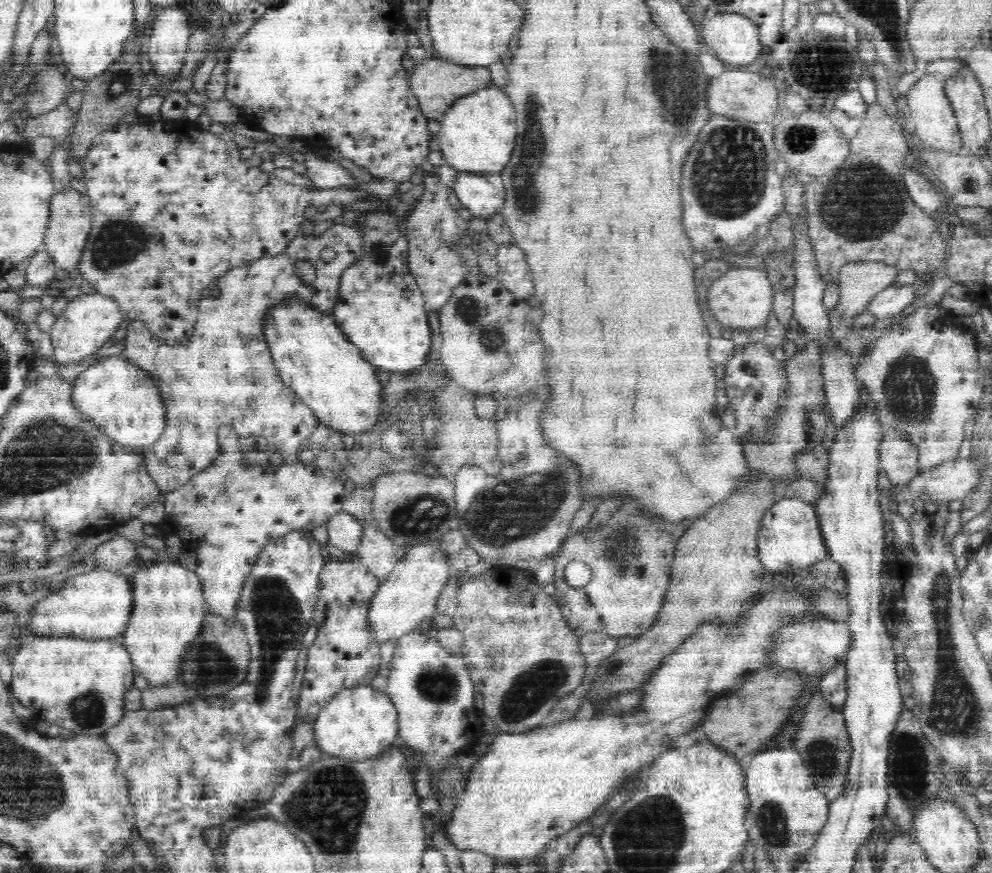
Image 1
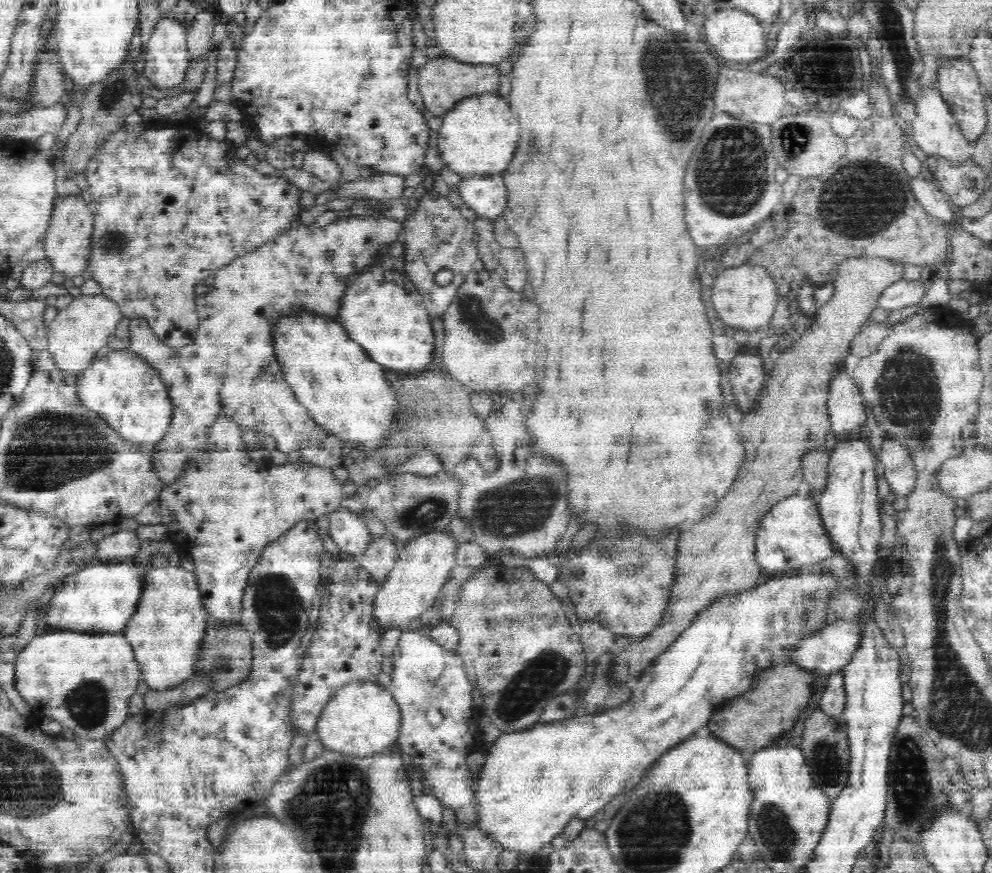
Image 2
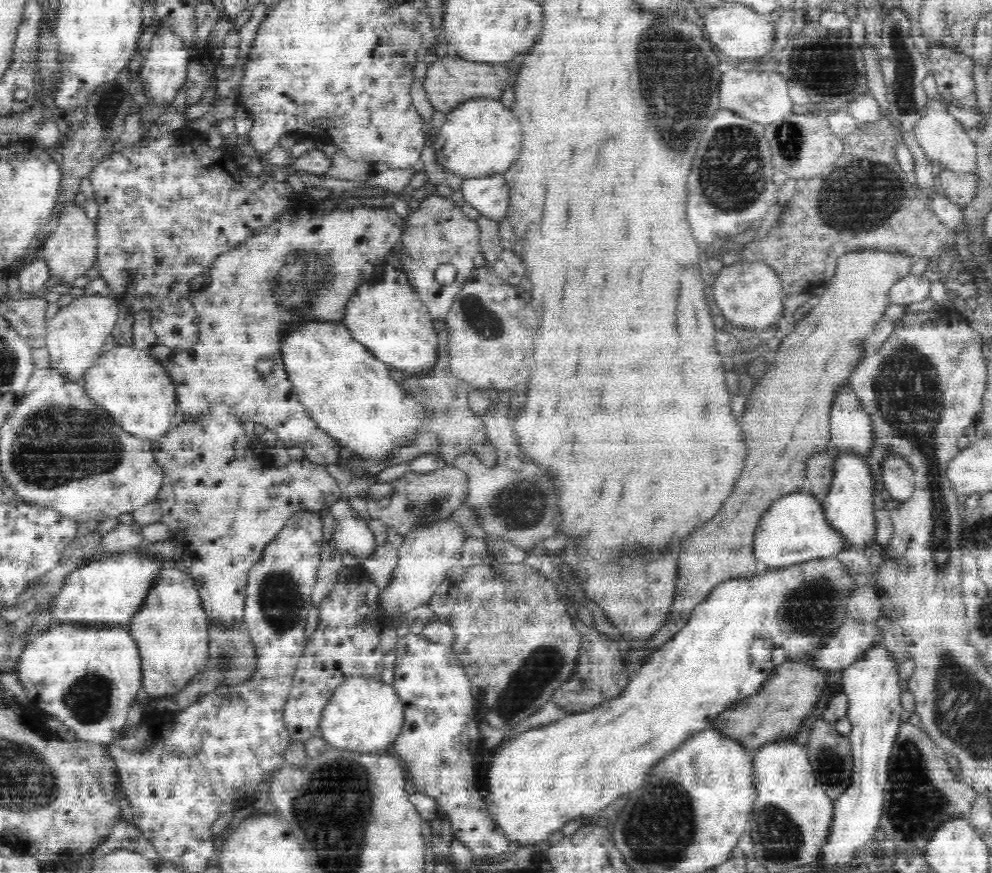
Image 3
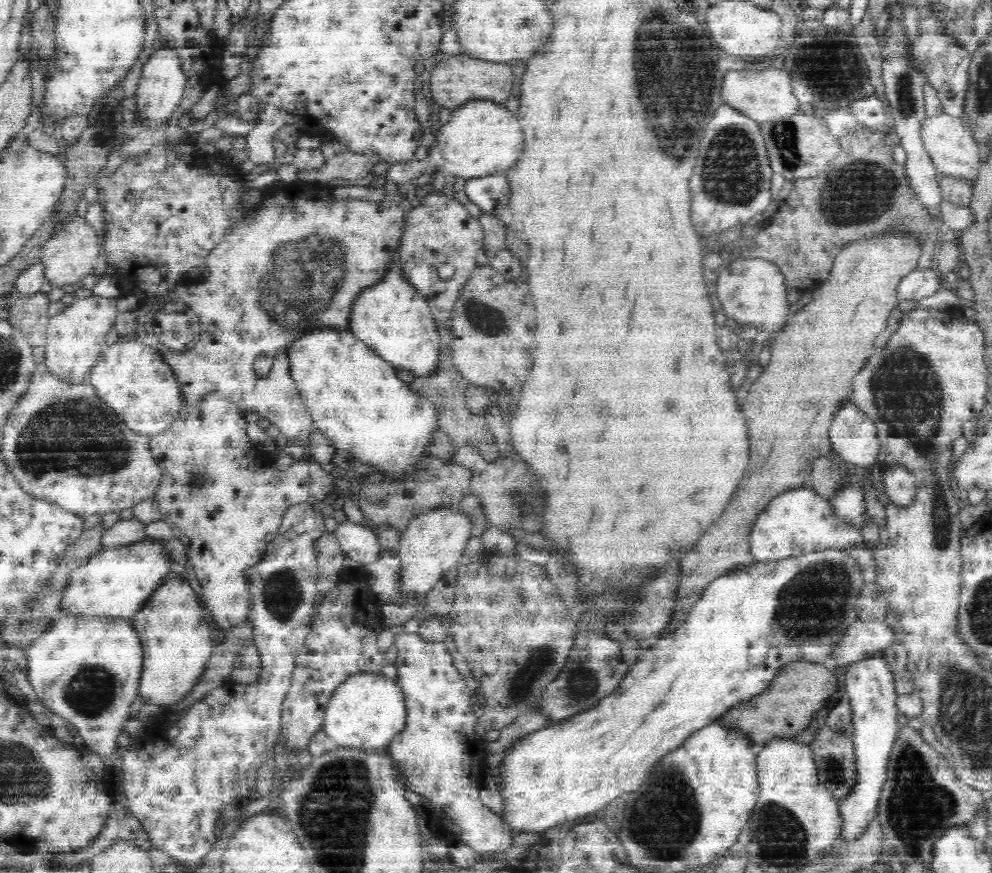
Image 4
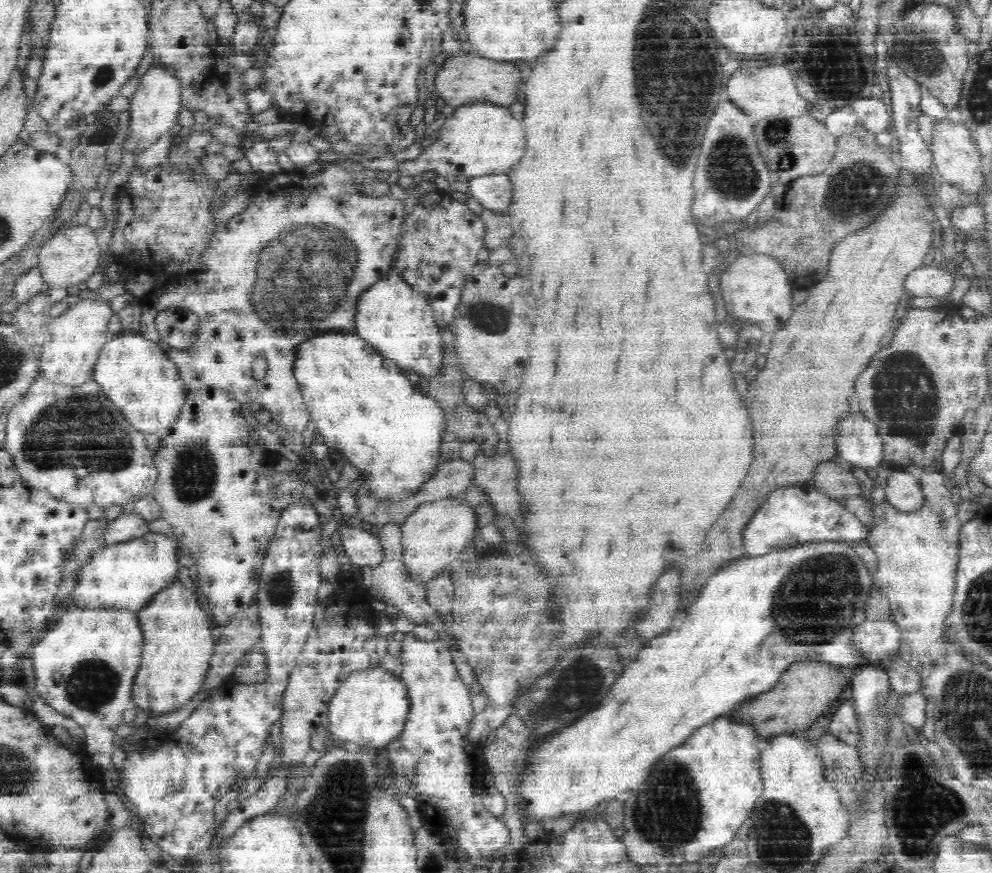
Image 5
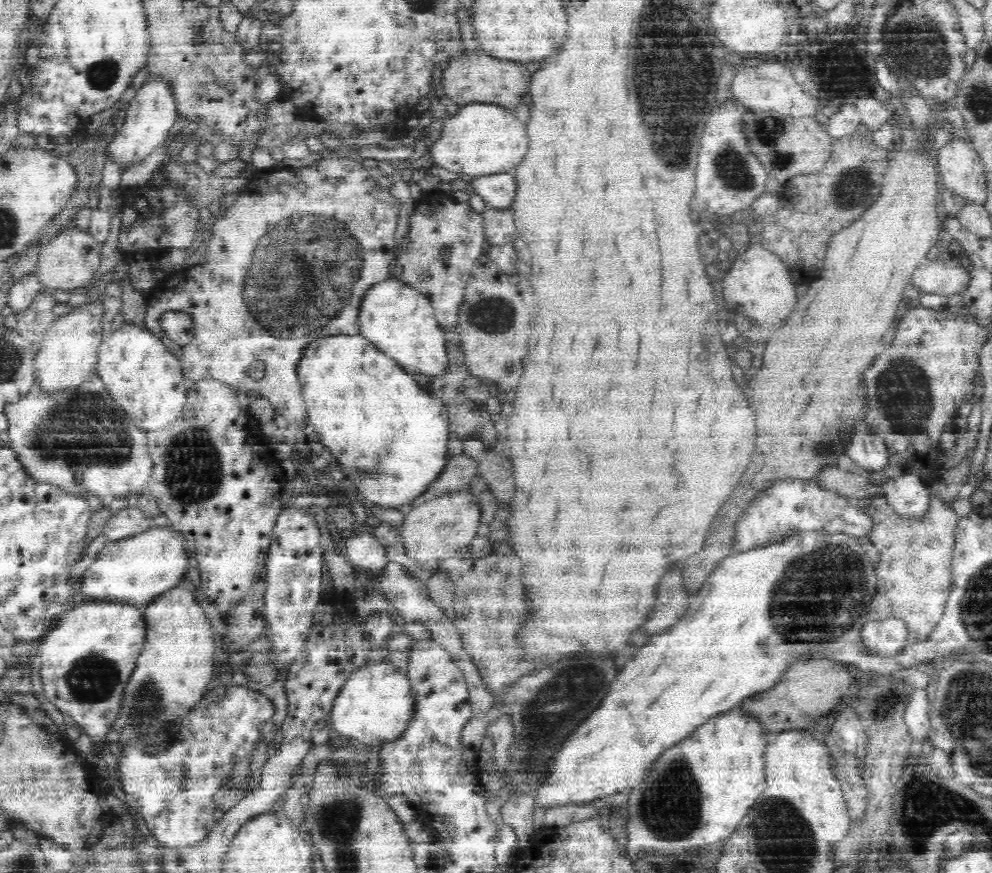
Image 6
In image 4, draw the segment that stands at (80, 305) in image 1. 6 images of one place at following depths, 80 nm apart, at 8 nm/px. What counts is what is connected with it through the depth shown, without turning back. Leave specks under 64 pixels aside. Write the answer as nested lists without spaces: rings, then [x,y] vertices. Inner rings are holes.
[[[93,294],[84,300],[75,300],[60,314],[50,317],[43,361],[48,374],[70,384],[88,382],[87,376],[100,358],[106,334],[115,324],[117,312],[116,299],[100,298]]]

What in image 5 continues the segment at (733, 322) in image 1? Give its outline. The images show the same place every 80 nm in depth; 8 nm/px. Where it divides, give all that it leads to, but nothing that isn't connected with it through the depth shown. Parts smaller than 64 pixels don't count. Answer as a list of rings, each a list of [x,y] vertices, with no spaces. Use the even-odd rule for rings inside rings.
[[[751,253],[748,256],[742,255],[740,258],[735,256],[734,260],[728,261],[725,271],[718,277],[720,280],[720,294],[725,302],[727,312],[738,317],[739,321],[752,322],[764,334],[772,332],[772,330],[780,330],[794,312],[794,302],[792,302],[794,292],[792,290],[796,287],[789,282],[784,265],[775,256],[764,253]]]

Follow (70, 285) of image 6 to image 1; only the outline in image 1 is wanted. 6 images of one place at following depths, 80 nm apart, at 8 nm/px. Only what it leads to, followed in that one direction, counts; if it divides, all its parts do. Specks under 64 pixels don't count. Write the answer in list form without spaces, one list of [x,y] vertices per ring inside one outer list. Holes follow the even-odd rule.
[[[65,189],[53,196],[49,223],[47,224],[42,249],[52,258],[56,268],[62,268],[62,270],[66,270],[72,275],[78,273],[78,266],[92,230],[92,223],[92,207],[90,206],[90,199],[86,194]]]

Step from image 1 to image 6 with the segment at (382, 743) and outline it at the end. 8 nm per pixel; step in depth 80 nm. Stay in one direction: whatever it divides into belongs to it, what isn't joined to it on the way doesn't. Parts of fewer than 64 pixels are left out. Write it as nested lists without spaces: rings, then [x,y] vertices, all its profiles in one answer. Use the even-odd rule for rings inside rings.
[[[378,656],[354,669],[333,702],[330,712],[333,730],[350,739],[354,748],[377,748],[402,736],[412,724],[418,704],[418,694],[407,674],[406,669]]]

